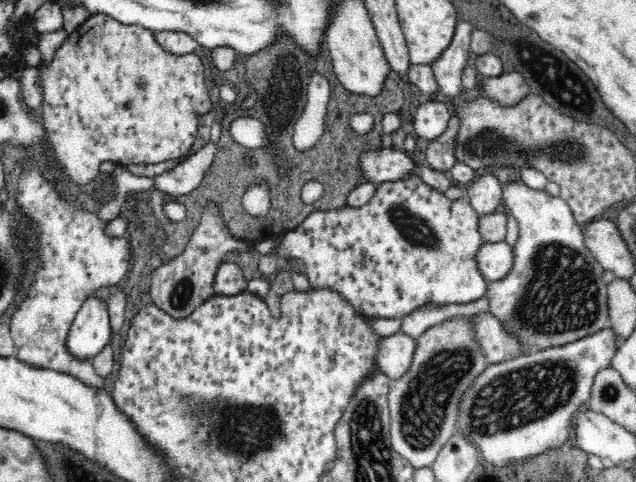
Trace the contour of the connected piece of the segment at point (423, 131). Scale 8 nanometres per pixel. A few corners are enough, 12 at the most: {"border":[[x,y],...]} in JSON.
{"border":[[445,103],[419,106],[414,128],[433,142],[443,134],[451,114]]}

